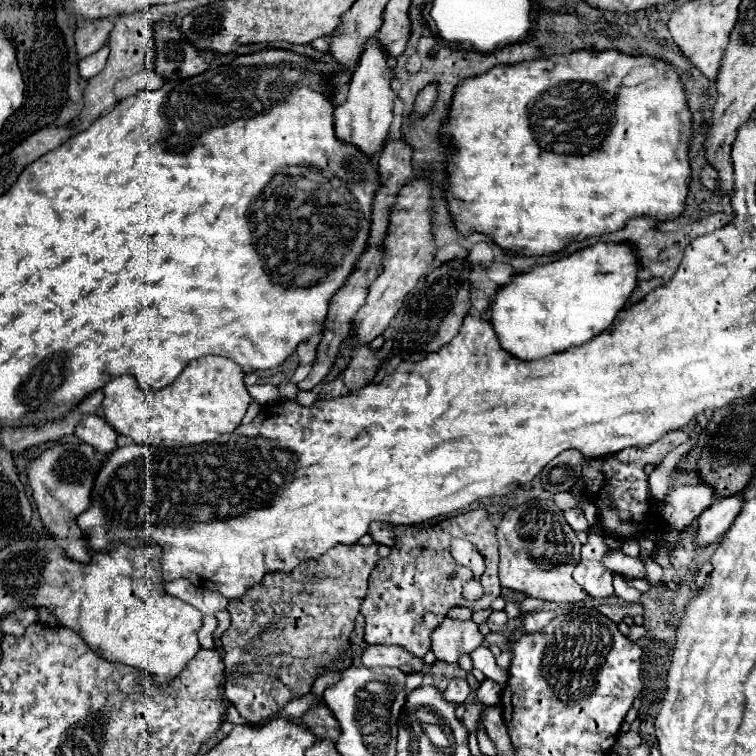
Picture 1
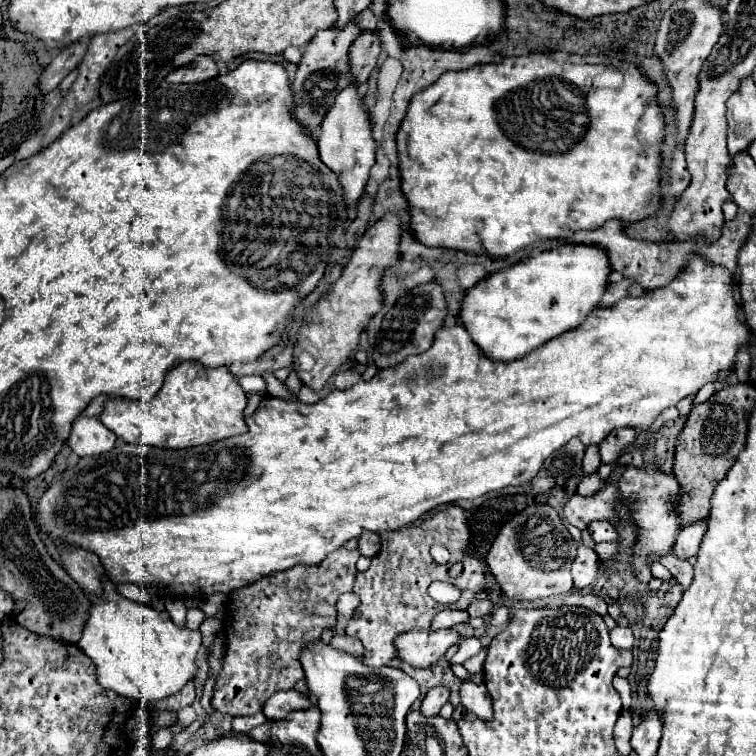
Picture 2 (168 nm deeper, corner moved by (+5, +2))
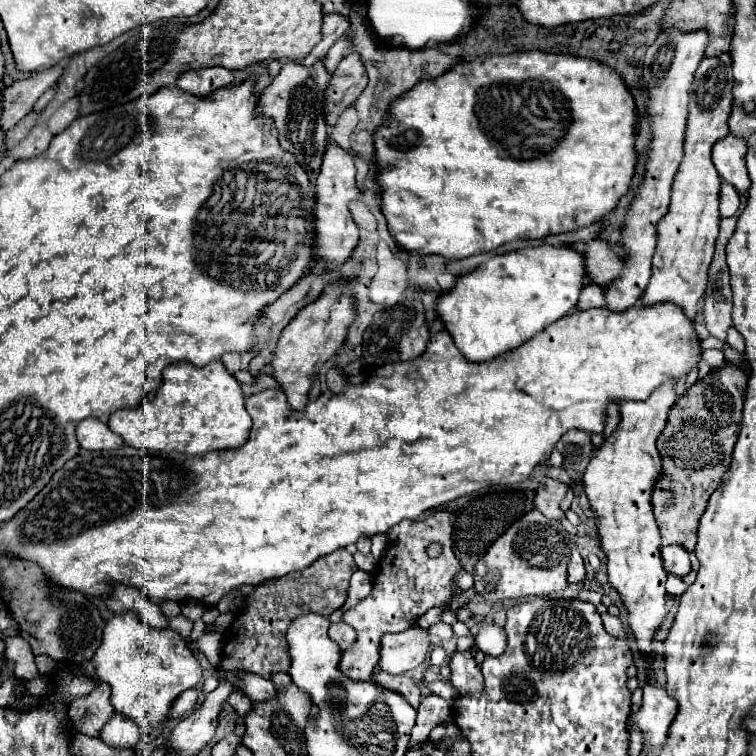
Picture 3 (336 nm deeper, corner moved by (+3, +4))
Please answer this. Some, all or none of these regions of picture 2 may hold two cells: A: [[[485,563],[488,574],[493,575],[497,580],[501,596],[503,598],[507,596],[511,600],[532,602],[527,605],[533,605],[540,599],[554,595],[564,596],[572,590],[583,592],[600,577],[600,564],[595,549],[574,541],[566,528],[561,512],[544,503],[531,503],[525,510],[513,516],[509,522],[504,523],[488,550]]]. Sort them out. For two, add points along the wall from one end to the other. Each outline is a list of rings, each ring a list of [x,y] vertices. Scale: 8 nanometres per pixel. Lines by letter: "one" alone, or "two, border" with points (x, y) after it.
A: two, border (578, 544), (570, 567), (573, 589)

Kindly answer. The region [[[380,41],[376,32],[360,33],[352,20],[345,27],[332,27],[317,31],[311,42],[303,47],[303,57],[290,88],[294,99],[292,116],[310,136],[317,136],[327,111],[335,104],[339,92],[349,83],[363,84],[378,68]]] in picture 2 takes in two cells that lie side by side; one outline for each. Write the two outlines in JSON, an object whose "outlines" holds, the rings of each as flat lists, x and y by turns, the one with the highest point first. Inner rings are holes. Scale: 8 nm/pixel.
{"outlines":[[[352,20,345,27,332,27,317,31,311,42,303,47,303,57,290,88,294,99,292,116,310,136,317,136,327,111,335,104,339,92,352,83,350,74,351,44,359,36,359,27]],[[376,32,359,33,350,49,350,74,352,83,363,84,378,68,380,41]]]}

